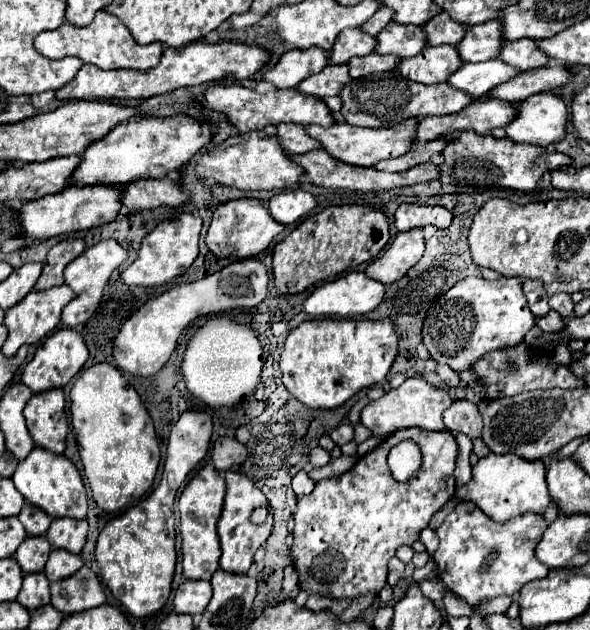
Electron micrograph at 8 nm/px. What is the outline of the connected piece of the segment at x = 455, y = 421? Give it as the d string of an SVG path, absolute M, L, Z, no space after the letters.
M454 401L444 411L444 425L450 433L464 433L470 439L476 439L482 435L482 417L478 413L478 407L470 401Z

